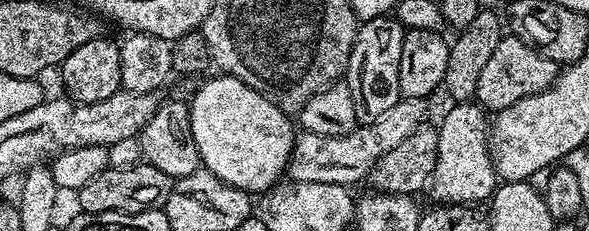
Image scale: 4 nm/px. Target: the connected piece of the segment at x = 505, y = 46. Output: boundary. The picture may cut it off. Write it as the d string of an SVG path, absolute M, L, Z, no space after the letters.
M505 34L502 35L499 46L495 46L490 60L483 65L475 100L482 108L496 114L507 106L515 106L519 98L527 98L531 94L547 90L558 75L559 66L554 60L527 46L519 37Z

